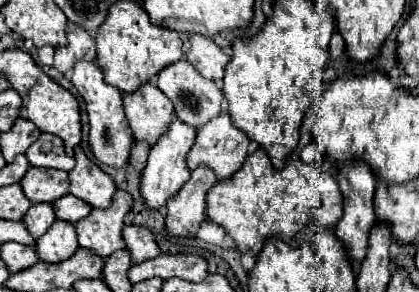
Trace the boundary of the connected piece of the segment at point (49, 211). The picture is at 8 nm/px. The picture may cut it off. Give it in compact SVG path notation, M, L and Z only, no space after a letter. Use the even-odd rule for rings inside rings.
M33 204L27 214L23 216L23 224L27 232L37 240L45 234L45 230L55 222L53 218L53 206L51 204Z

